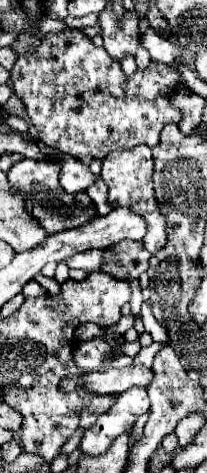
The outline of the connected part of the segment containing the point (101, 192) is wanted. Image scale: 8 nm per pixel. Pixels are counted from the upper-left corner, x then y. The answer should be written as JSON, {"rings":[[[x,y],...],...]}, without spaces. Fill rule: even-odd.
{"rings":[[[103,180],[95,182],[95,186],[89,186],[89,188],[87,188],[87,194],[89,194],[91,200],[95,202],[99,216],[105,216],[105,214],[111,212],[111,208],[107,206],[107,184],[105,184]]]}

